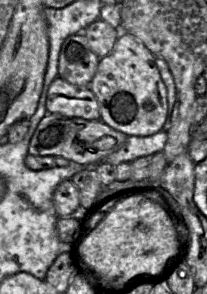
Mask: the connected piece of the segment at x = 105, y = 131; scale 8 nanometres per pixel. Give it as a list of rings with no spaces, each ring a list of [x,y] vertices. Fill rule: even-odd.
[[[48,113],[39,123],[29,144],[28,153],[33,156],[64,157],[80,164],[97,164],[117,151],[126,141],[127,135],[100,120],[85,120]]]

